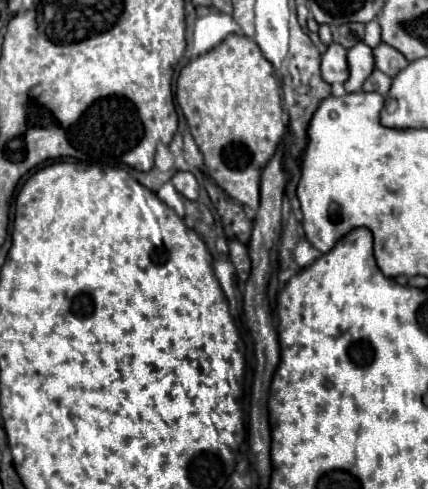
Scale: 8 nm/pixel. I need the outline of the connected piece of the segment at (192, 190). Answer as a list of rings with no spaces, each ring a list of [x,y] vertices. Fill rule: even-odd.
[[[176,172],[172,176],[172,184],[184,198],[188,198],[188,200],[196,200],[198,198],[198,182],[196,182],[194,174],[190,174],[190,172]]]

